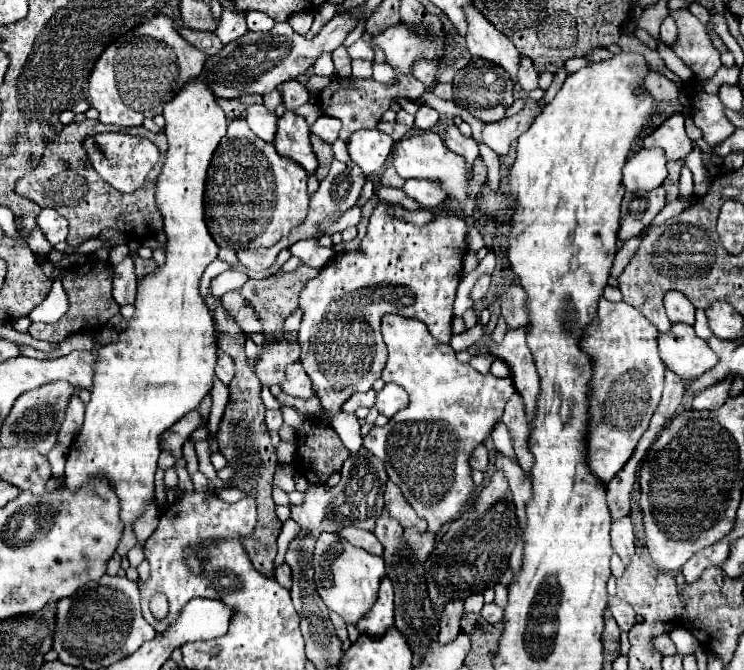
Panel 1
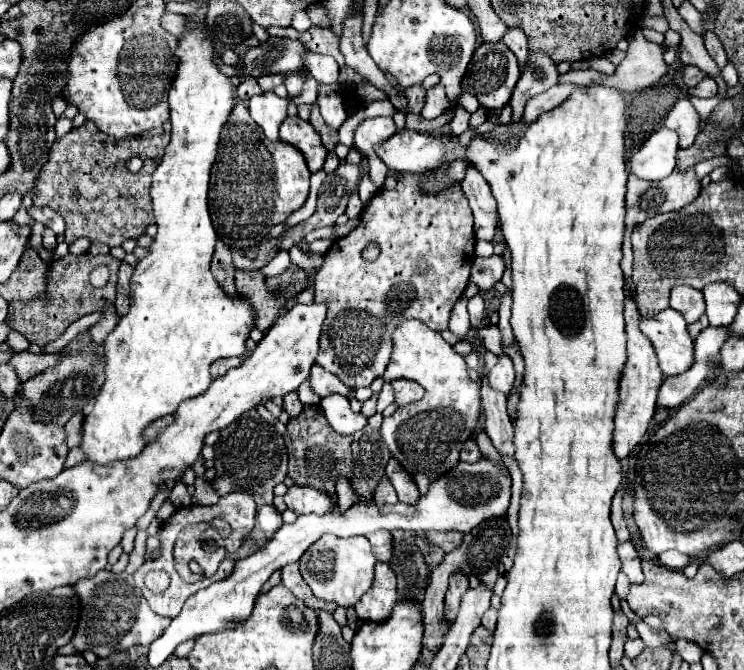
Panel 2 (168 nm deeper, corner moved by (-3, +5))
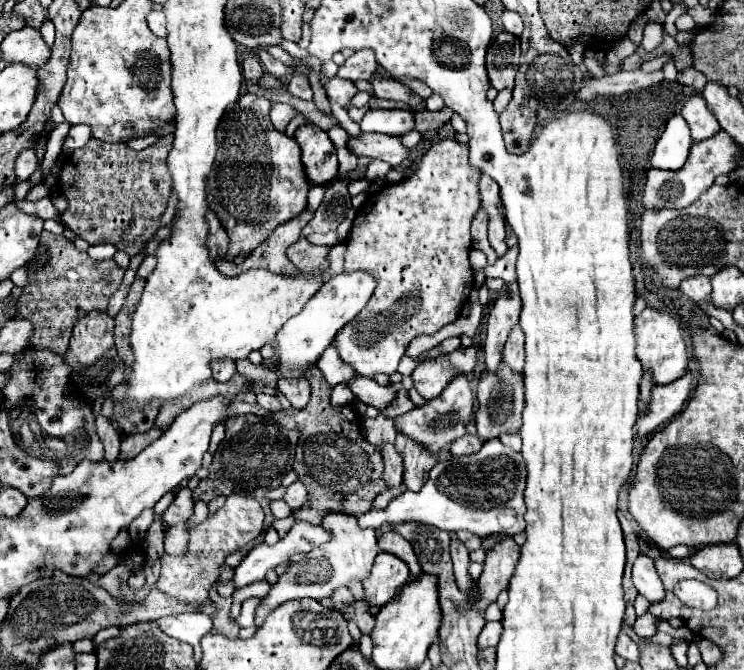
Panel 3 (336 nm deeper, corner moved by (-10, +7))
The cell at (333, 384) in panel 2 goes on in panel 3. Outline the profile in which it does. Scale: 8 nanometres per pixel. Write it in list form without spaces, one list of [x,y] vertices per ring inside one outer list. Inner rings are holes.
[[[353,377],[349,381],[345,381],[351,389],[351,393],[361,399],[365,405],[373,405],[373,407],[379,407],[385,409],[393,399],[395,399],[395,389],[391,387],[381,387],[377,385],[375,381],[367,381],[363,377]]]

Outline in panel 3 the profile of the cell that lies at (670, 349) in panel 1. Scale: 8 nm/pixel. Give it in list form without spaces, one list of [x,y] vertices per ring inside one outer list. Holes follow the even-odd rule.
[[[647,307],[641,315],[635,317],[635,335],[637,335],[637,357],[643,363],[643,369],[649,369],[657,385],[667,385],[687,371],[689,353],[683,337],[681,323],[671,315],[669,309],[651,309]]]

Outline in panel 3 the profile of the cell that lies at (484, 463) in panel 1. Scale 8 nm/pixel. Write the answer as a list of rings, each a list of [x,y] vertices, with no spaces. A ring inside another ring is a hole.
[[[467,435],[467,437],[461,437],[461,439],[455,439],[453,445],[451,445],[451,455],[453,457],[463,457],[463,455],[471,455],[471,453],[477,453],[481,449],[481,441],[477,435]]]

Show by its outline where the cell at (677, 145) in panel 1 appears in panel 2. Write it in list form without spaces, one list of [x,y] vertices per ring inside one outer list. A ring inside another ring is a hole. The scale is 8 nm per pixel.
[[[680,99],[668,113],[664,125],[680,135],[680,149],[686,149],[700,133],[700,115],[696,113],[690,99]]]

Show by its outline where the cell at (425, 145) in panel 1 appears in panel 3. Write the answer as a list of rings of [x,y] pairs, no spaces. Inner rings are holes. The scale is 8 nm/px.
[[[363,133],[359,139],[349,139],[349,149],[363,157],[383,159],[391,167],[399,167],[411,155],[411,149],[401,143],[401,137],[383,133]]]

